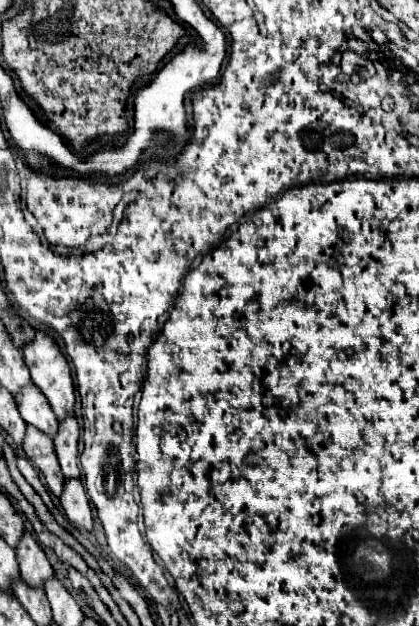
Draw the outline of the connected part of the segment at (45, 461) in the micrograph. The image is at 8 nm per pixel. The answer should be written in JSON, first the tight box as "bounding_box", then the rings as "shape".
{"bounding_box":[23,426,63,496],"shape":[[[27,426],[23,450],[25,450],[27,458],[45,474],[47,488],[55,496],[61,496],[63,474],[61,474],[61,466],[57,462],[57,454],[53,448],[53,438],[49,434],[37,430],[35,426]]]}

